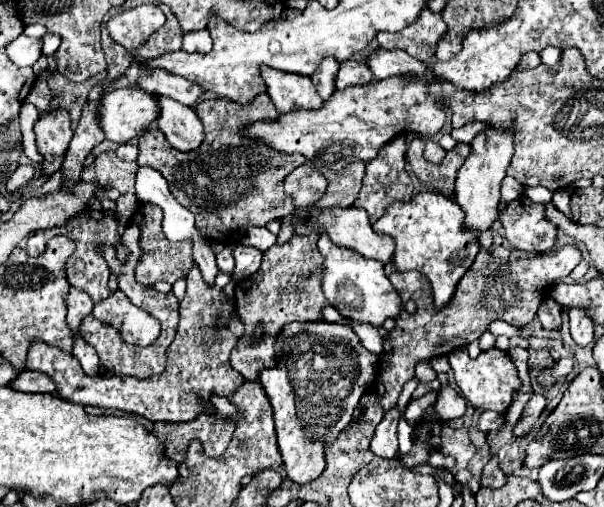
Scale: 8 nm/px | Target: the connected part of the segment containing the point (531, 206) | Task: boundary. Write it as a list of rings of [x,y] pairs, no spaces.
[[[527,196],[513,200],[501,214],[509,246],[525,252],[541,253],[555,242],[557,226],[547,220],[545,206],[531,202]]]

